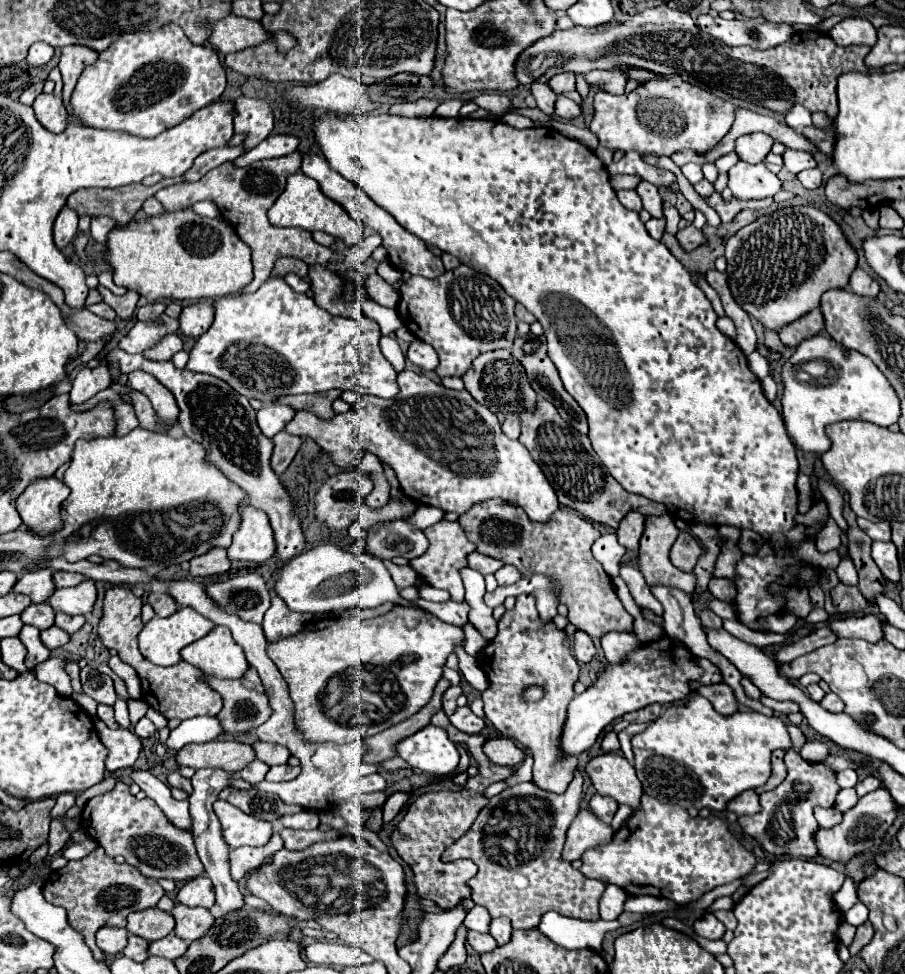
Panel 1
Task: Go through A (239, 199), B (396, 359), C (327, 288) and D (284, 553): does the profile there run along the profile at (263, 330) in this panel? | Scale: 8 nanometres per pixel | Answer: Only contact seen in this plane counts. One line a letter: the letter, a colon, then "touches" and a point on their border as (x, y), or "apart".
A: touches (257, 288)
B: touches (385, 356)
C: touches (334, 313)
D: touches (221, 379)

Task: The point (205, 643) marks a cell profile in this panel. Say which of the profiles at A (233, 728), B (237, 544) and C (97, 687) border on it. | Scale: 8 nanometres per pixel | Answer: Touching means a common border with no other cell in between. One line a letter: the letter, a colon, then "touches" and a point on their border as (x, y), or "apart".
A: touches (229, 679)
B: apart
C: apart

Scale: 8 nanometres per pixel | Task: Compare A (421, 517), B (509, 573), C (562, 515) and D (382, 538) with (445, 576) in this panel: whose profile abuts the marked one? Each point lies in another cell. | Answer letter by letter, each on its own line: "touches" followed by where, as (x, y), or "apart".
A: touches (434, 523)
B: apart
C: touches (465, 535)
D: touches (425, 550)

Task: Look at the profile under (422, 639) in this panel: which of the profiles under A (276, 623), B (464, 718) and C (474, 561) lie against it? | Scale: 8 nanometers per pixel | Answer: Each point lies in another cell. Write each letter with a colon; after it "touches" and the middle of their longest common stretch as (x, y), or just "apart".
A: touches (291, 635)
B: apart
C: apart

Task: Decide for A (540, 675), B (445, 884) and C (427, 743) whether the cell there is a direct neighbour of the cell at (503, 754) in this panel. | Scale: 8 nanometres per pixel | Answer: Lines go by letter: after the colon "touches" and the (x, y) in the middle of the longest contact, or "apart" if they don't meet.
A: touches (512, 740)
B: touches (492, 761)
C: apart

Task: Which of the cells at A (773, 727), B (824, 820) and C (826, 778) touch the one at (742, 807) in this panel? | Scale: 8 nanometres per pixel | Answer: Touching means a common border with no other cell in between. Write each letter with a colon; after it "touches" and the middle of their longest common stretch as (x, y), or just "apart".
A: touches (737, 795)
B: apart
C: touches (754, 813)

